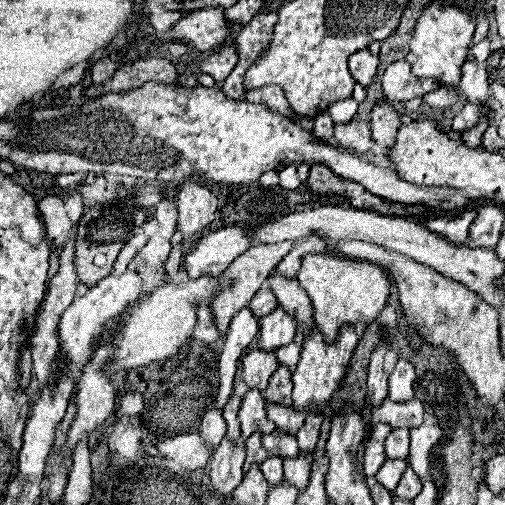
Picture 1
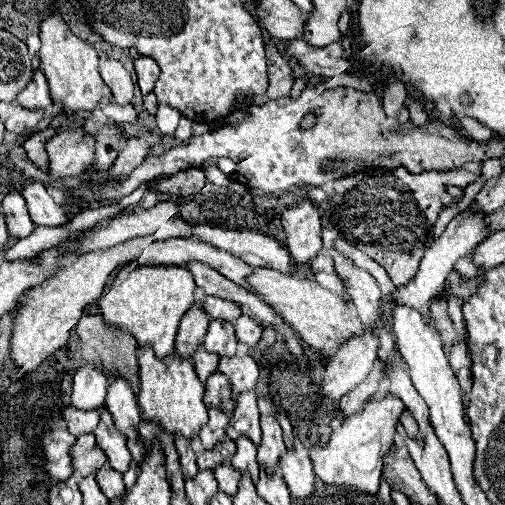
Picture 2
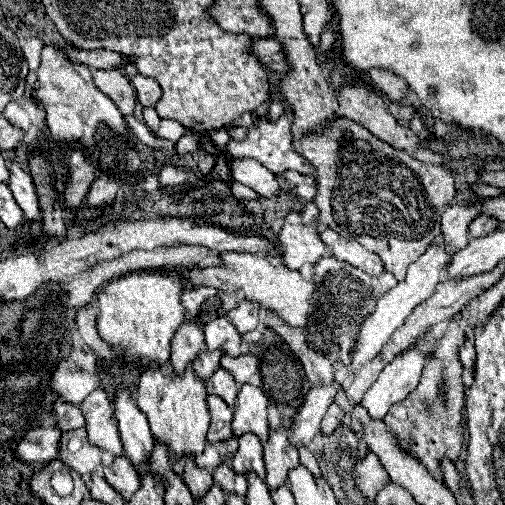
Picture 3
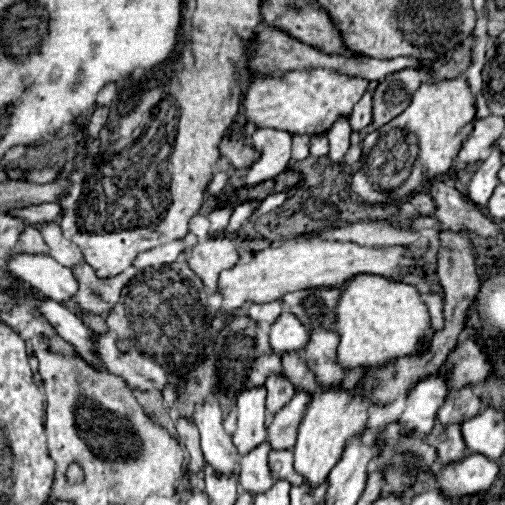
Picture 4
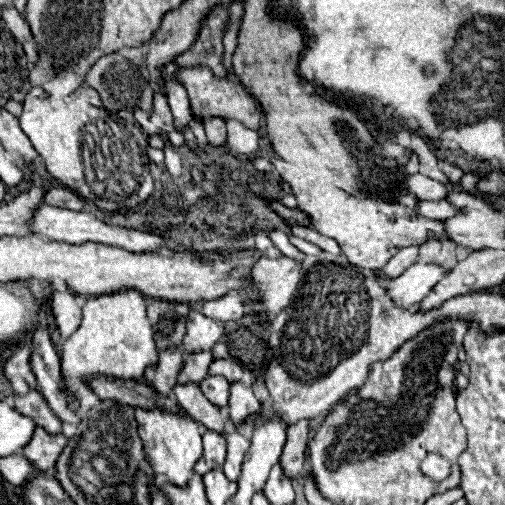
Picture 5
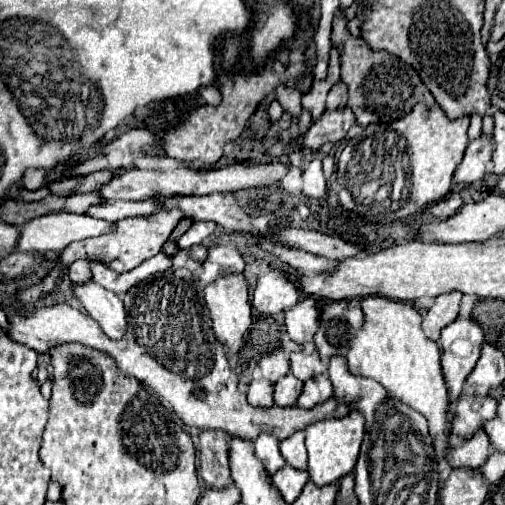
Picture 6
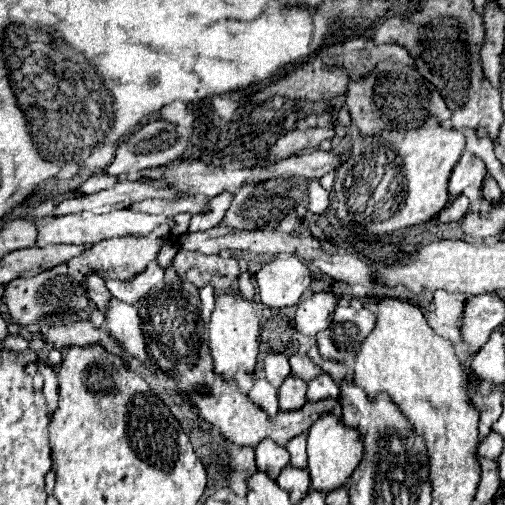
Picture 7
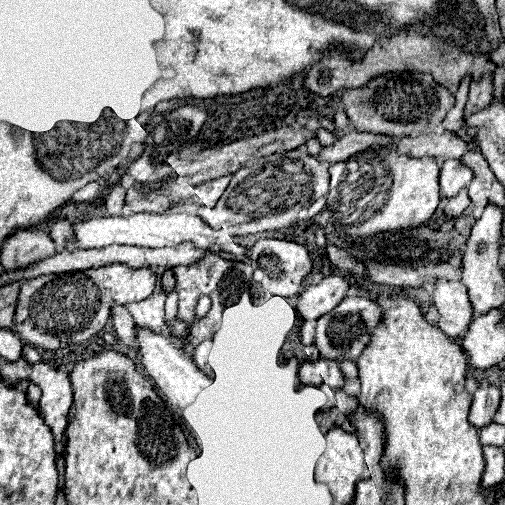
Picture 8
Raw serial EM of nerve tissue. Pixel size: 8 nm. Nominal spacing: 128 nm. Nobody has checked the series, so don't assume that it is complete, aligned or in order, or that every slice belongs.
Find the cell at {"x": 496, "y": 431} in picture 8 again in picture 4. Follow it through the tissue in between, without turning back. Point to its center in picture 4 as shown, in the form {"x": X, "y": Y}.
{"x": 451, "y": 450}

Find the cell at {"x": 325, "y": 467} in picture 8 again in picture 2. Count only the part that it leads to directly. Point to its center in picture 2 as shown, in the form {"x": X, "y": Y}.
{"x": 171, "y": 394}

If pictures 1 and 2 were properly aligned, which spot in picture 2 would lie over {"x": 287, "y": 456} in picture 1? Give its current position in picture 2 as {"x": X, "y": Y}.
{"x": 212, "y": 461}

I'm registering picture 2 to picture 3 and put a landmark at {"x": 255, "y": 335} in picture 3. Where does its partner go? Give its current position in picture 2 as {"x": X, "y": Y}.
{"x": 250, "y": 340}

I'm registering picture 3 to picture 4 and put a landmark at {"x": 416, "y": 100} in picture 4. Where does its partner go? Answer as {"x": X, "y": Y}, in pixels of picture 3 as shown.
{"x": 93, "y": 93}

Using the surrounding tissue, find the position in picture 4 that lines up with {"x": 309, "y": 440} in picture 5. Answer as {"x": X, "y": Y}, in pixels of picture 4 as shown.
{"x": 190, "y": 451}

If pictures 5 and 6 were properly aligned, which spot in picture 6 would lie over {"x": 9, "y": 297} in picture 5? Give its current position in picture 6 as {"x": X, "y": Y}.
{"x": 491, "y": 305}

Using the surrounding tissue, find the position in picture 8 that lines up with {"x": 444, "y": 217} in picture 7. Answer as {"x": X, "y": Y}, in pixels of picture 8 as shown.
{"x": 439, "y": 208}

